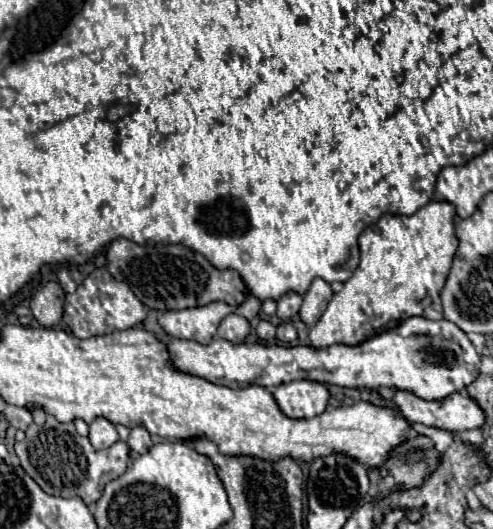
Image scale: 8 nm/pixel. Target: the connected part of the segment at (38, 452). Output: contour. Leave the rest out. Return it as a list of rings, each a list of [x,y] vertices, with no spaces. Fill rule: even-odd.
[[[48,416],[44,426],[32,424],[26,430],[26,440],[16,442],[16,454],[20,458],[22,468],[28,476],[48,494],[52,496],[80,496],[88,506],[94,506],[102,496],[104,486],[122,476],[128,464],[128,446],[124,442],[116,442],[108,452],[96,452],[88,438],[82,438],[74,424],[62,424],[56,418]]]

